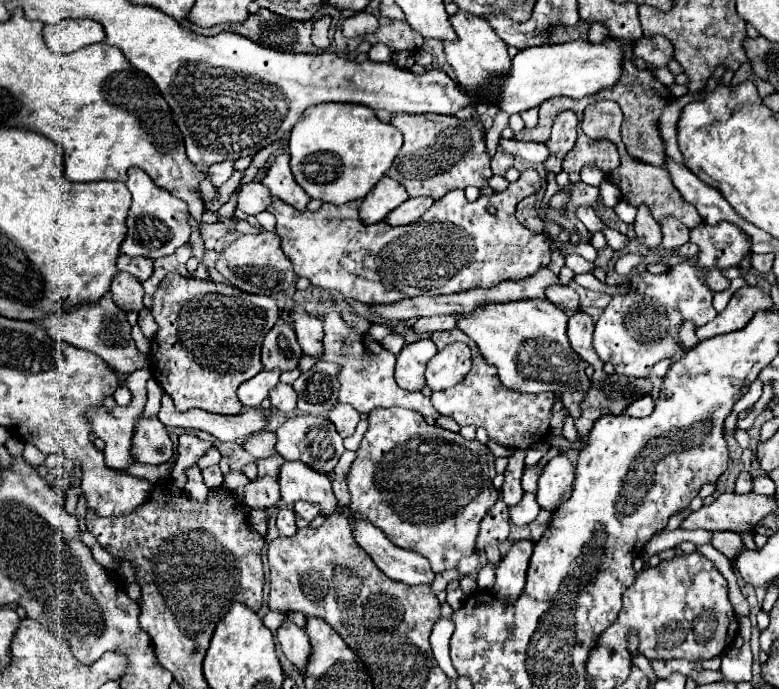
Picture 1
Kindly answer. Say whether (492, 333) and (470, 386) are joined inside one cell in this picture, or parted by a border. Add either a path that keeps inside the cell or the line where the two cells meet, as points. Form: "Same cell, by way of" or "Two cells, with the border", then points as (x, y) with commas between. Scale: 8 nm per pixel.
Two cells, with the border (456, 328), (459, 328), (476, 343), (485, 363), (496, 368), (500, 382), (506, 388), (516, 390), (516, 392), (527, 393)

